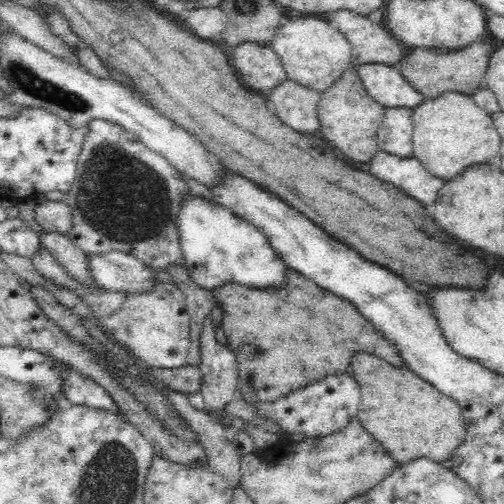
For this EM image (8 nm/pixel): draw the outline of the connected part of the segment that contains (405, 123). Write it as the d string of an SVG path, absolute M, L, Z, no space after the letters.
M387 107L377 130L379 150L400 158L413 154L413 108Z

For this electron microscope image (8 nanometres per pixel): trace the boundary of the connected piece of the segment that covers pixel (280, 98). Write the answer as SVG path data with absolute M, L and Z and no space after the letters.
M286 79L267 93L271 109L286 126L298 132L317 134L320 92Z

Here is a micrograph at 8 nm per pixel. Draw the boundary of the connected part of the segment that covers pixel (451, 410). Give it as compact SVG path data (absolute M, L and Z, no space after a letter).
M356 352L352 360L354 379L361 390L357 418L386 453L400 465L417 458L428 458L446 464L463 444L466 428L457 400L444 396L429 382L414 375L406 364L394 367L385 360Z

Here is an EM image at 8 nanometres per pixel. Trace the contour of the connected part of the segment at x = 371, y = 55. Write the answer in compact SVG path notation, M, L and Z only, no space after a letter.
M338 10L333 12L332 23L351 44L352 66L368 63L398 66L402 60L405 46L366 15Z

